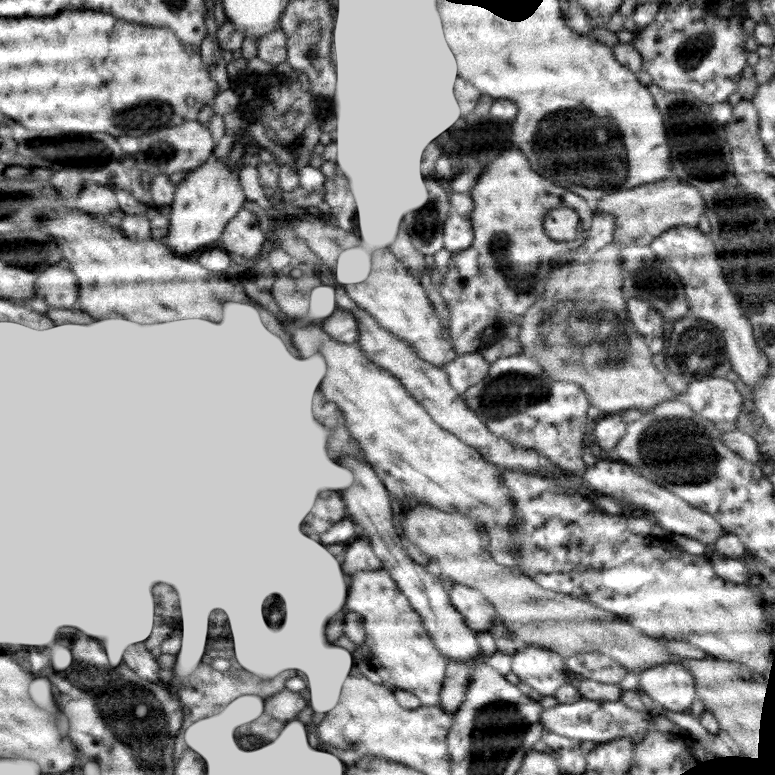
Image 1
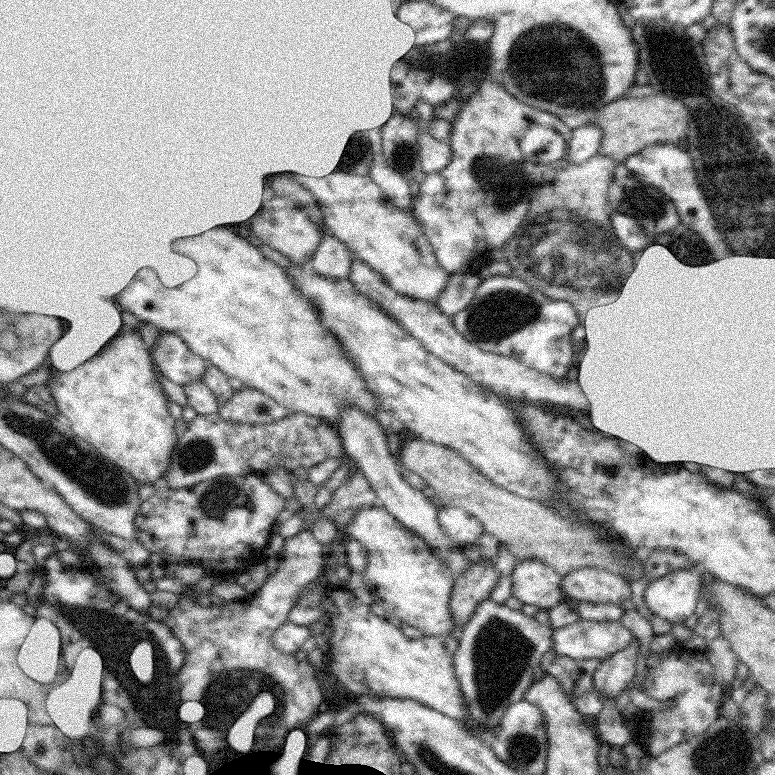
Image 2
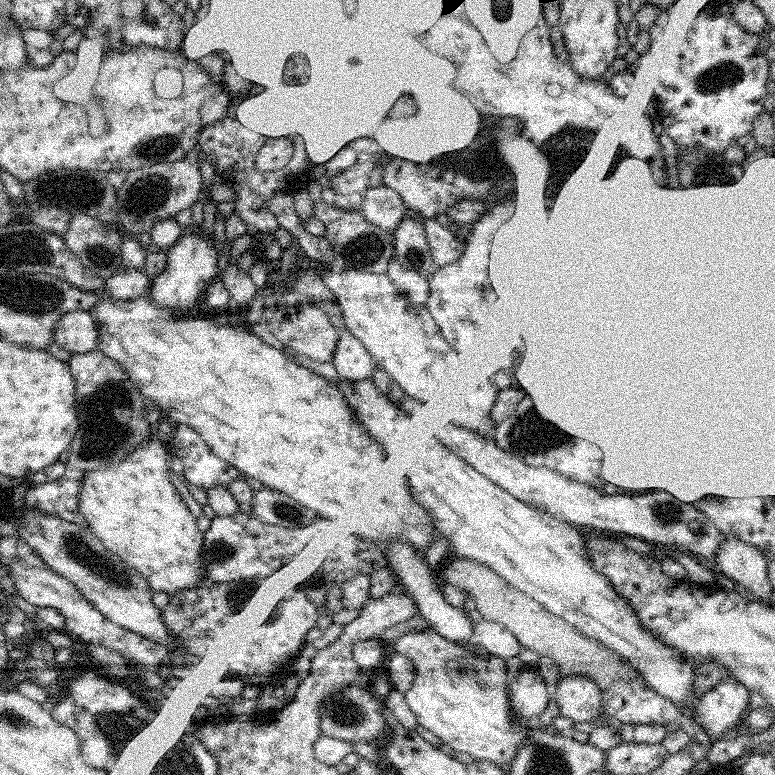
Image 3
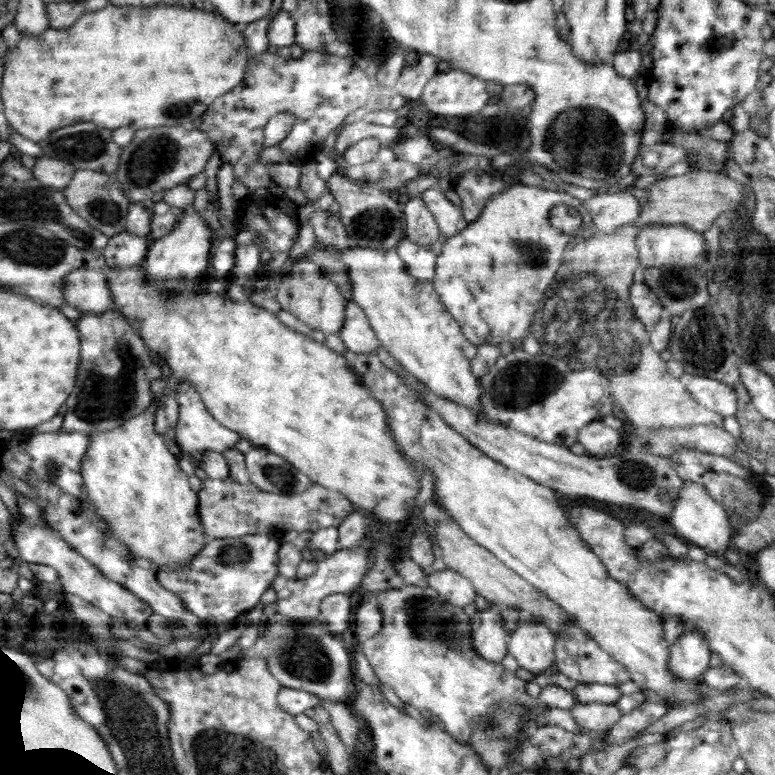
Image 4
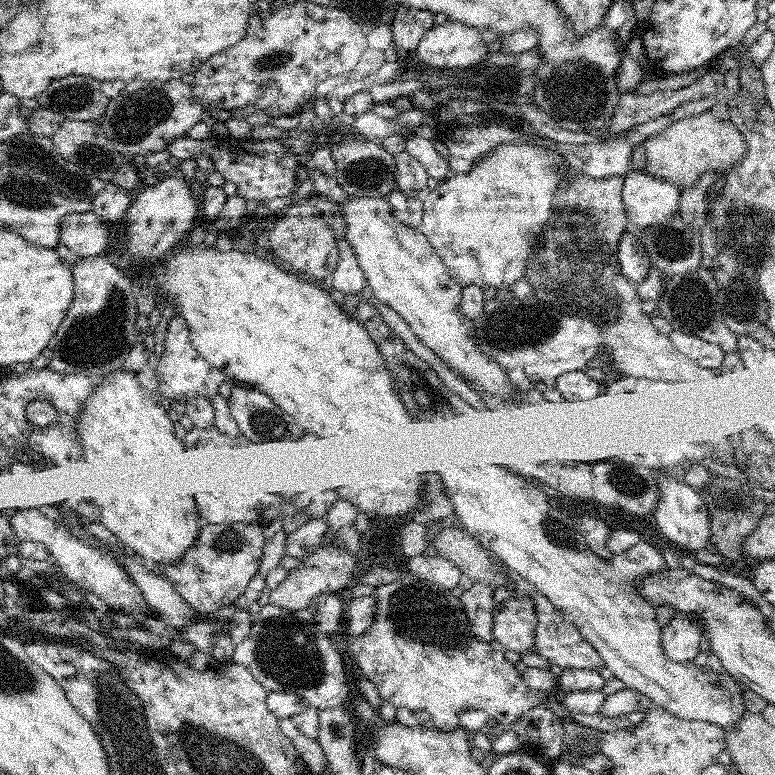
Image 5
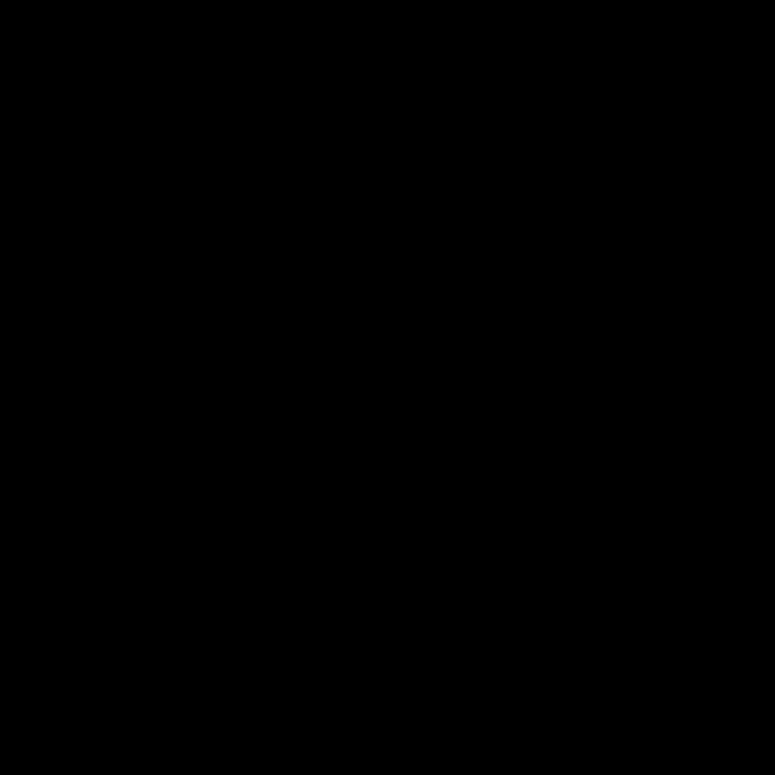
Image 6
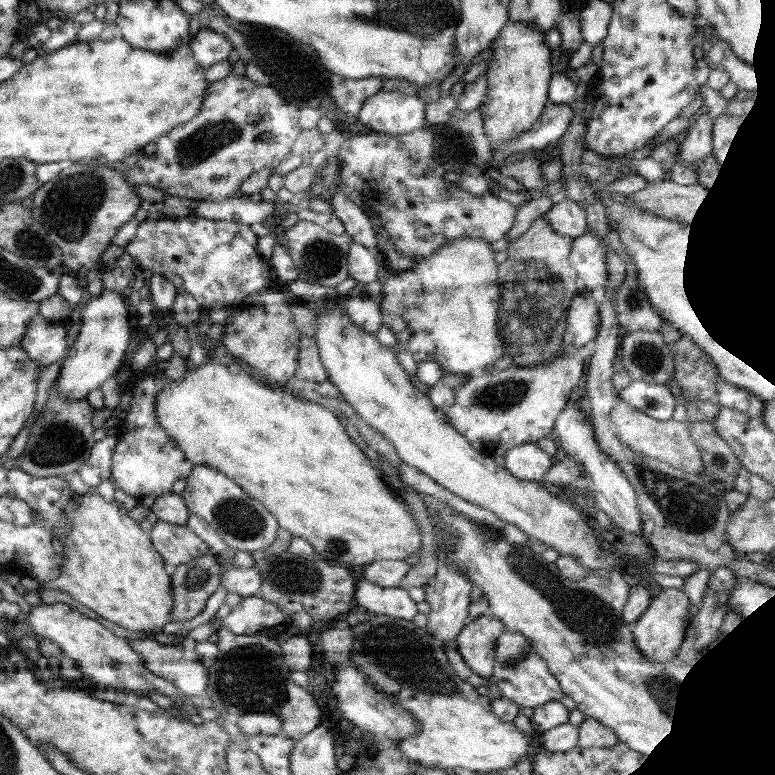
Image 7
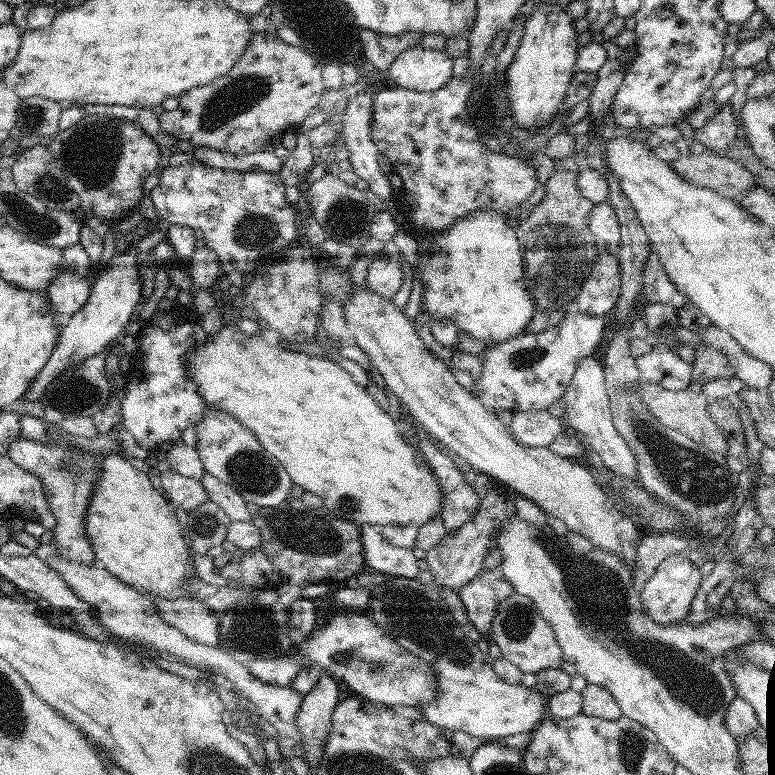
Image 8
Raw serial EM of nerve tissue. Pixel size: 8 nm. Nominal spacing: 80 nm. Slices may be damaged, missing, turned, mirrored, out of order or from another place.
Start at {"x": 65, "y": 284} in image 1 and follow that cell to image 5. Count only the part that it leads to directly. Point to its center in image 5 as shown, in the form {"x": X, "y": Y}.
{"x": 82, "y": 232}

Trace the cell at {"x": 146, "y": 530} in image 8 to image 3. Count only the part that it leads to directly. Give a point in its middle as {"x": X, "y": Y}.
{"x": 134, "y": 509}

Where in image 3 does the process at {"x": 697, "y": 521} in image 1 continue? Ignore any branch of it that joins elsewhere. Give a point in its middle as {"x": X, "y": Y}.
{"x": 659, "y": 518}

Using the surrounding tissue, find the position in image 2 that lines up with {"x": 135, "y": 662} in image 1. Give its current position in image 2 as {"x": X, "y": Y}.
{"x": 135, "y": 603}

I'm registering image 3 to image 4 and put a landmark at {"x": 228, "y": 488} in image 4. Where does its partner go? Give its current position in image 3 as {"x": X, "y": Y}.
{"x": 240, "y": 527}

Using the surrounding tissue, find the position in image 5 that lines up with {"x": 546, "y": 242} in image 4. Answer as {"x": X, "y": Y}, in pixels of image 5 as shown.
{"x": 534, "y": 191}

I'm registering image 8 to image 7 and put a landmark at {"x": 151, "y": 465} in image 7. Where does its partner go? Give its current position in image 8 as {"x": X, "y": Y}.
{"x": 163, "y": 415}

